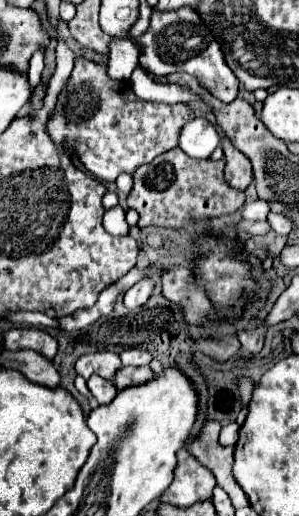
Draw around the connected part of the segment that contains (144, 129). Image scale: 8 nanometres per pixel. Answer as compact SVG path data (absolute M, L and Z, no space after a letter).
M76 59L72 77L58 95L56 113L48 123L48 133L52 135L52 141L58 141L58 145L66 143L70 153L76 153L82 165L98 179L116 181L120 173L134 175L140 165L150 163L168 149L174 149L182 127L192 119L194 113L186 105L142 101L130 87L118 87L116 81L110 81L104 65Z

